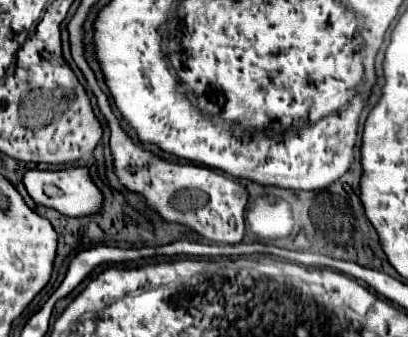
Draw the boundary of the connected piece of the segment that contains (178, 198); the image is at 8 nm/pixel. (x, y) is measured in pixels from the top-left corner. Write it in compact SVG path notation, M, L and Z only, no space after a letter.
M89 77L87 81L93 95L97 97L99 111L107 119L111 131L109 147L113 155L113 173L119 179L119 183L127 191L139 195L145 207L155 211L163 221L185 225L195 233L199 233L201 237L215 243L239 243L245 233L245 219L243 219L243 209L247 203L245 189L217 171L189 163L167 163L145 151L141 145L135 145L119 127L119 121L109 107L107 95L99 89L95 81L91 81Z

